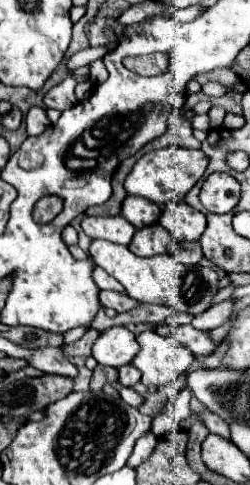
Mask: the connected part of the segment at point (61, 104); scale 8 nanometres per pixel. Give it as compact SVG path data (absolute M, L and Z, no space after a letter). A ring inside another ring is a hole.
M69 75L67 79L63 79L59 85L51 87L45 97L43 97L43 103L47 109L59 109L59 111L65 111L69 107L73 107L77 103L77 97L75 97L75 87L83 81L89 81L89 77L77 77L77 75Z

